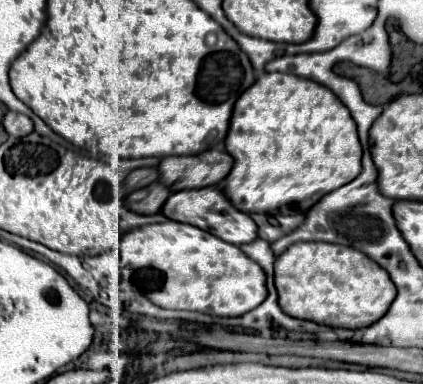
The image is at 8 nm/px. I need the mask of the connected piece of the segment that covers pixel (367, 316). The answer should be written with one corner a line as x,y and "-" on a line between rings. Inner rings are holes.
326,242
292,244
276,258
274,282
286,314
330,328
366,328
382,318
396,298
396,286
372,258
356,248

